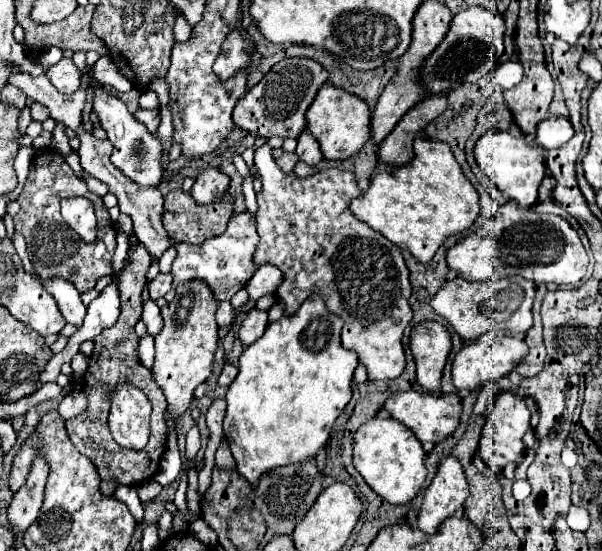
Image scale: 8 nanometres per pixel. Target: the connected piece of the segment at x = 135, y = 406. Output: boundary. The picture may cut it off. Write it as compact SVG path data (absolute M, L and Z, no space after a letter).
M118 387L112 395L112 409L108 415L114 441L126 449L144 449L150 439L150 413L150 401L138 387Z

